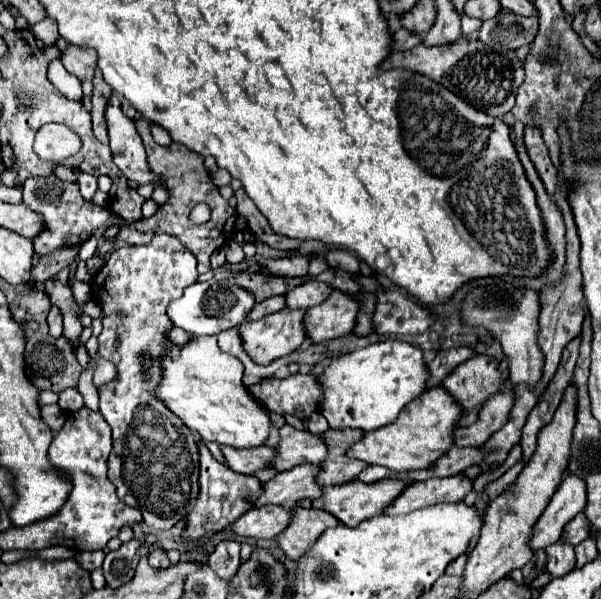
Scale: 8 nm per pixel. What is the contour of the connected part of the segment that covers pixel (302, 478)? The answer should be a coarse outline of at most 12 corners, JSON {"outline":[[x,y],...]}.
{"outline":[[295,465],[263,483],[253,507],[291,509],[317,499],[317,465]]}

